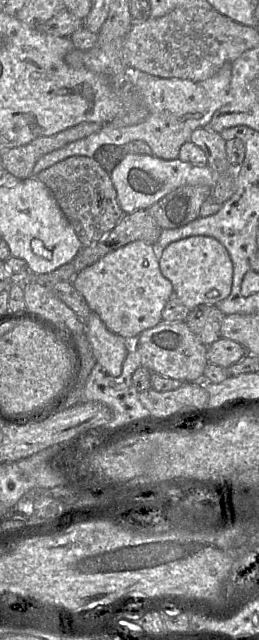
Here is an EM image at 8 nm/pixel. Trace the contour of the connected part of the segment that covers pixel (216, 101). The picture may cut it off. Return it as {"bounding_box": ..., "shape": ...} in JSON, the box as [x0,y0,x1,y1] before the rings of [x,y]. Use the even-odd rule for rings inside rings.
{"bounding_box":[32,63,232,177],"shape":[[[226,63],[215,75],[204,81],[160,78],[127,66],[127,82],[132,84],[147,110],[147,117],[142,122],[129,126],[103,125],[98,132],[40,157],[32,176],[37,177],[43,170],[72,156],[93,157],[105,144],[123,146],[132,141],[144,141],[157,158],[177,159],[181,146],[190,140],[193,131],[207,127],[214,113],[232,100],[231,63]]]}

